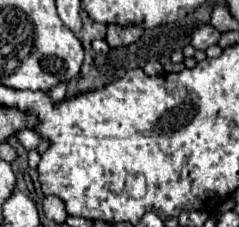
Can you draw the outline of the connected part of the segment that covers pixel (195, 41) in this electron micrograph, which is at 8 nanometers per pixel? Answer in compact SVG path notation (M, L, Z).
M202 24L198 26L192 36L190 36L190 44L196 48L196 50L206 50L208 46L216 44L220 38L220 32L216 32L216 28L212 28L210 24Z

